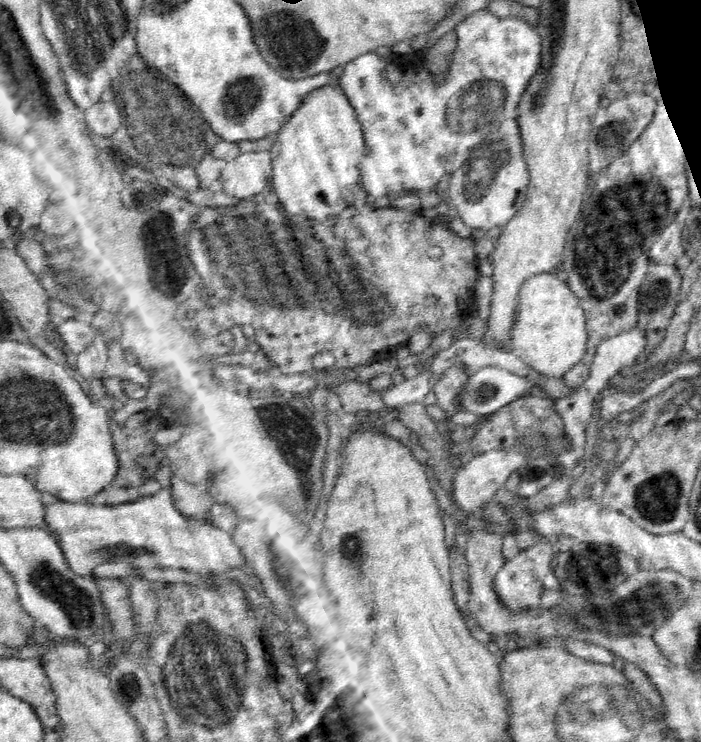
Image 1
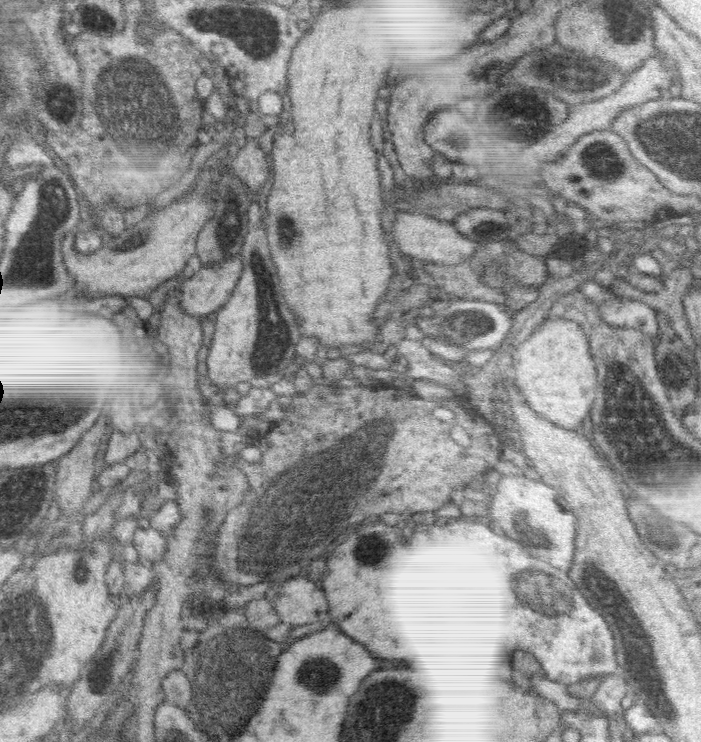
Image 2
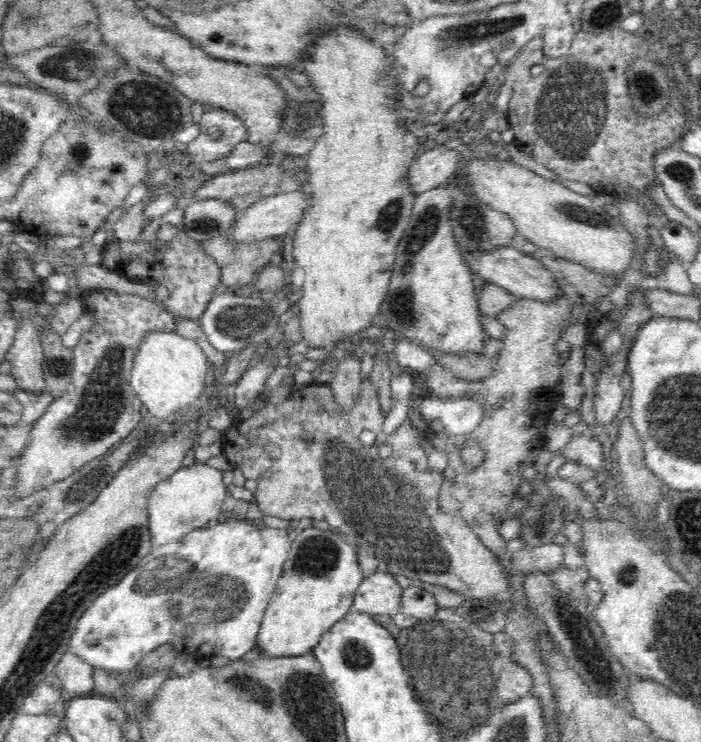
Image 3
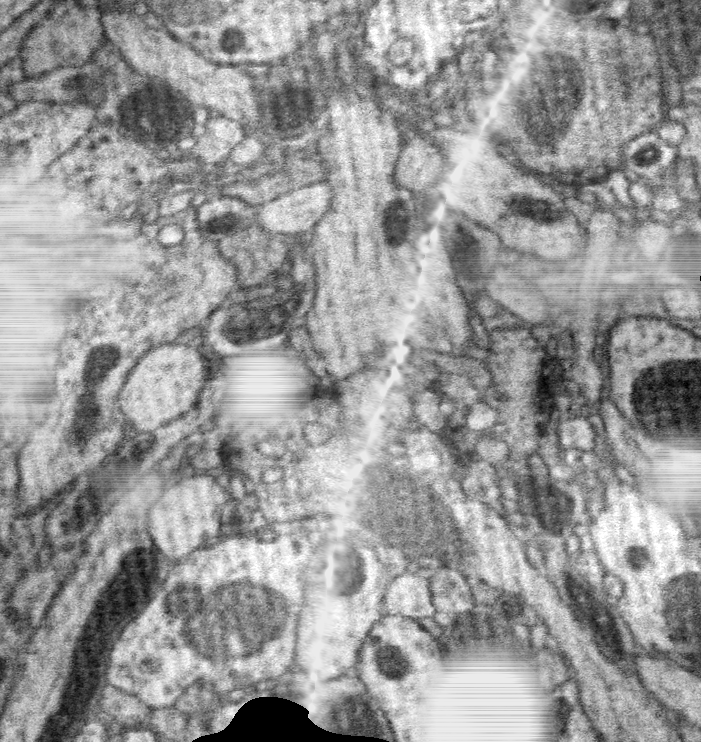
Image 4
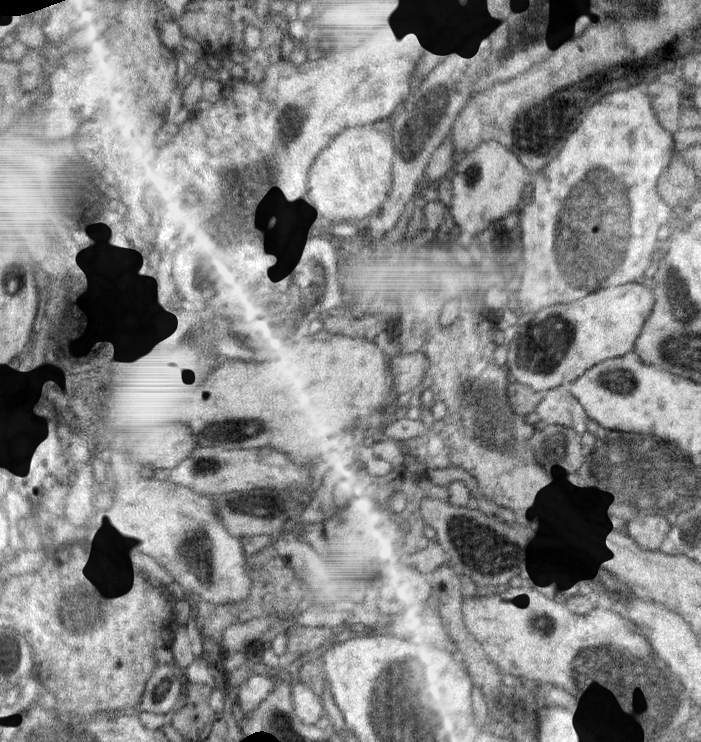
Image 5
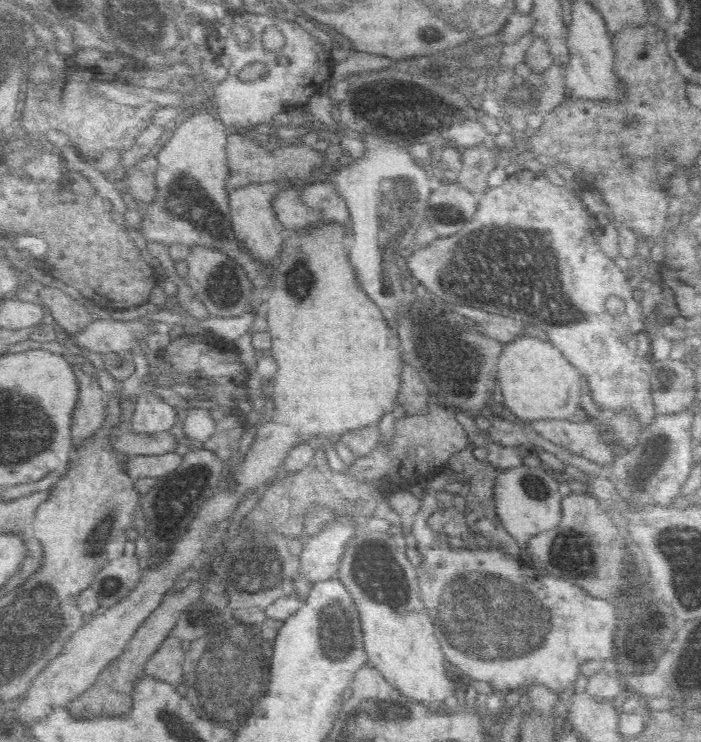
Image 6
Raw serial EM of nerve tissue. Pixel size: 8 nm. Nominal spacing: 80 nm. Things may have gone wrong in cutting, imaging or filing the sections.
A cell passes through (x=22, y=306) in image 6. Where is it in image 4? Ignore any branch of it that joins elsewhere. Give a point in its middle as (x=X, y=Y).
(x=684, y=304)

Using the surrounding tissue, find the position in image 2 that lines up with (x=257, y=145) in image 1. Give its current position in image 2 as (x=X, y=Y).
(x=318, y=628)

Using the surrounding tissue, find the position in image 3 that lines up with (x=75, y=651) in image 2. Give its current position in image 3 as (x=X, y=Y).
(x=633, y=656)

